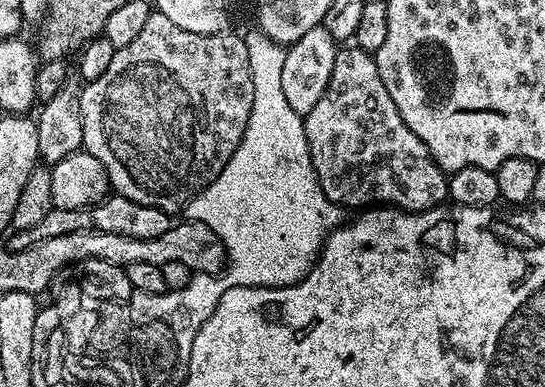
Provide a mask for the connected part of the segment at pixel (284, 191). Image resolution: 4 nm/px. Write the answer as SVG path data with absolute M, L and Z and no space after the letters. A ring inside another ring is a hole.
M259 33L253 35L245 34L243 36L244 44L248 46L250 53L250 77L254 81L254 105L250 105L250 121L246 125L246 133L242 137L242 141L238 145L238 149L234 149L230 161L223 167L222 173L216 175L214 182L209 183L198 194L191 197L184 207L184 214L187 220L200 222L213 229L216 236L223 241L225 249L225 258L227 269L222 276L207 275L204 272L195 272L190 282L181 290L168 291L165 294L157 295L154 299L136 299L136 305L133 309L140 307L140 303L144 303L144 317L158 317L158 321L170 332L170 339L176 342L175 358L187 359L188 348L194 345L194 337L198 333L198 329L206 321L206 317L210 317L210 313L214 313L214 309L218 305L218 301L222 297L222 293L228 287L249 286L249 287L289 287L292 283L297 283L299 279L305 279L308 271L316 263L316 258L320 256L320 251L324 247L325 241L328 239L330 232L336 230L341 223L345 222L346 215L339 203L332 203L326 197L326 193L322 193L320 183L316 180L316 171L312 167L310 161L310 149L306 141L306 129L304 128L304 116L294 113L294 109L290 109L286 97L282 93L282 69L286 62L285 44L276 43L270 37Z

